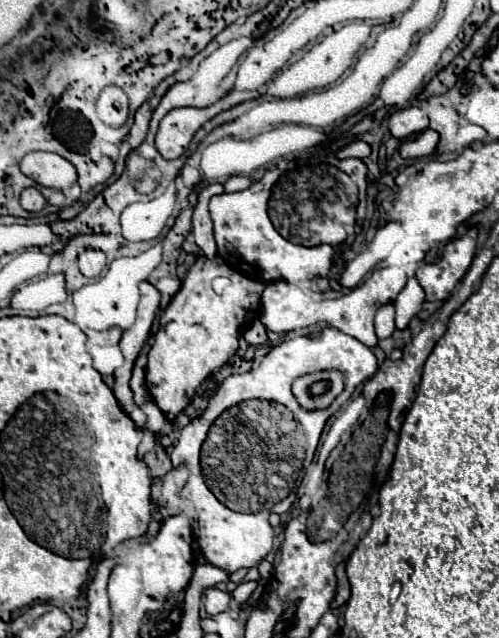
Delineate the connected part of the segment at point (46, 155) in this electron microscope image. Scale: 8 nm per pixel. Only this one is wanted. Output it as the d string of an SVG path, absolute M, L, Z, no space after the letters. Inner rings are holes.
M28 152L20 162L22 172L40 186L66 190L78 180L76 168L62 156L52 152Z

